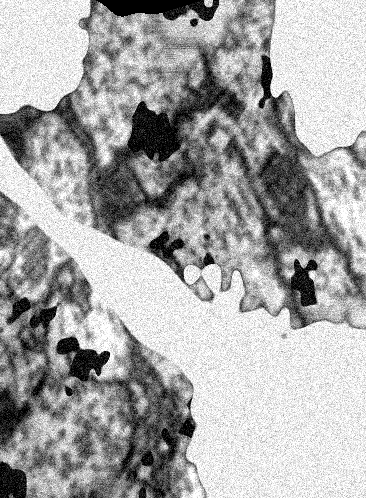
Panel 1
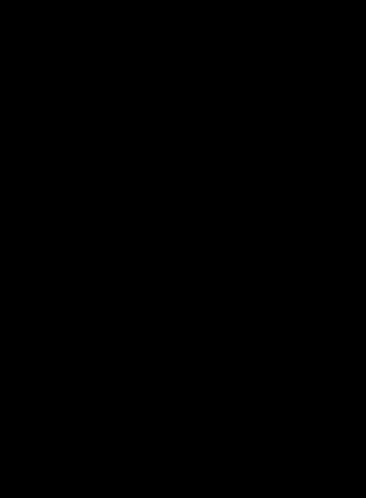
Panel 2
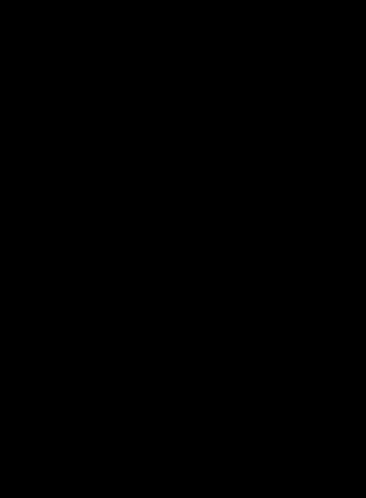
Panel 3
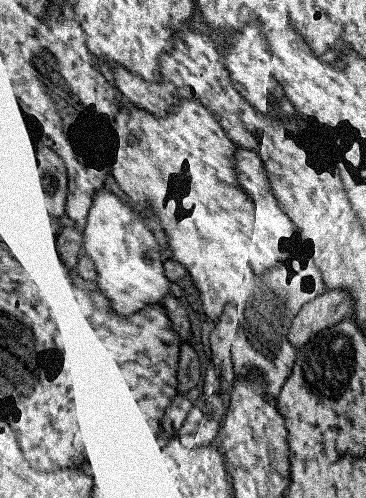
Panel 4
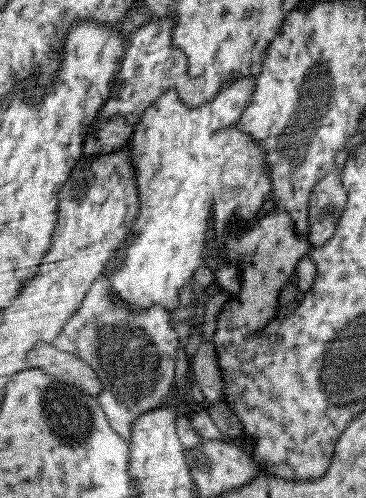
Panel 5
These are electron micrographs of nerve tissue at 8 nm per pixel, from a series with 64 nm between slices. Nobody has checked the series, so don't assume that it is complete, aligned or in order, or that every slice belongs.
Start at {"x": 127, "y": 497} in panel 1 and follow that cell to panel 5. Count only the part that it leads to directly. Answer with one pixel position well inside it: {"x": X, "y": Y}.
{"x": 217, "y": 467}

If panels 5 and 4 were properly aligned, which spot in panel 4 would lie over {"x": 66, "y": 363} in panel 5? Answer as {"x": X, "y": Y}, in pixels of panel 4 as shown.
{"x": 320, "y": 308}

